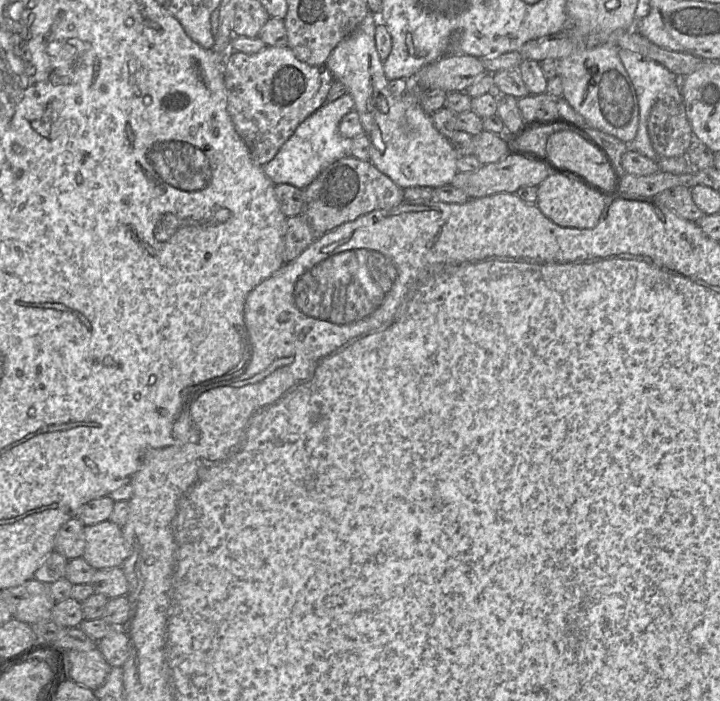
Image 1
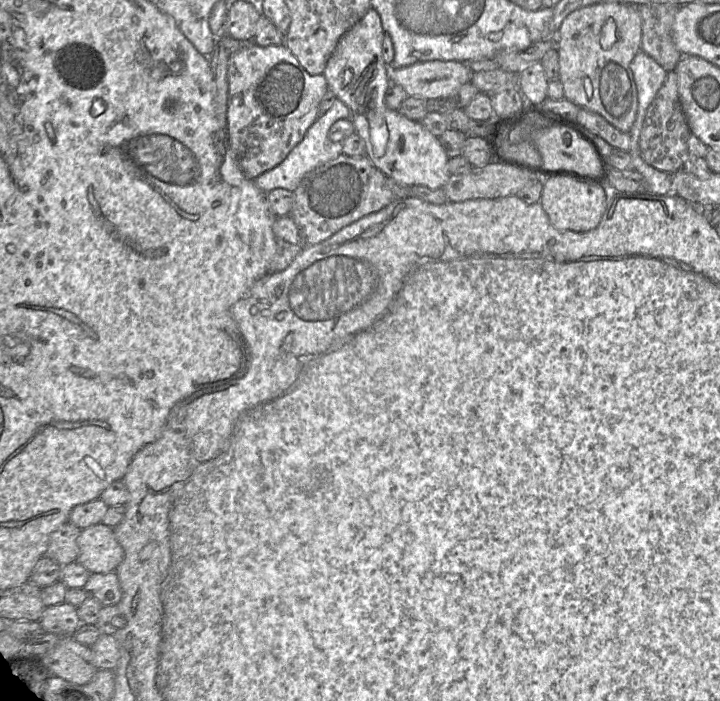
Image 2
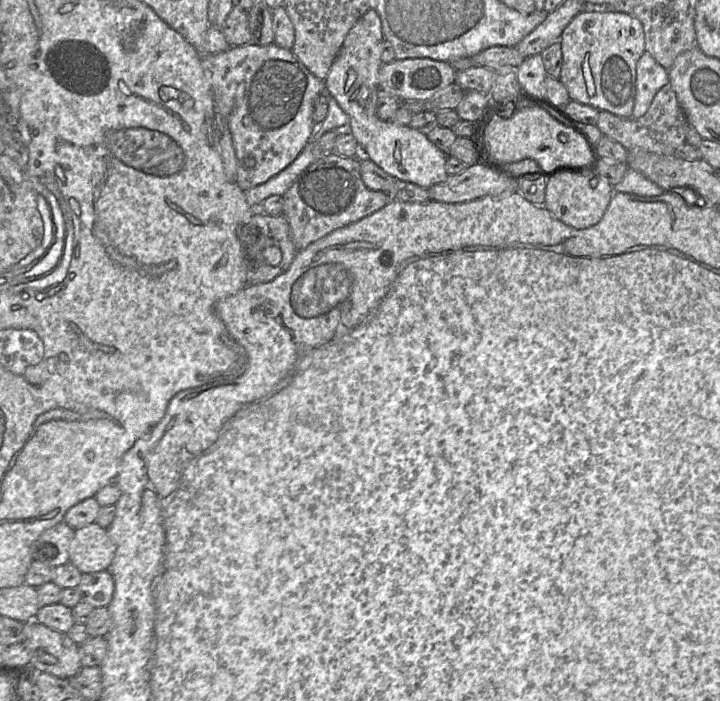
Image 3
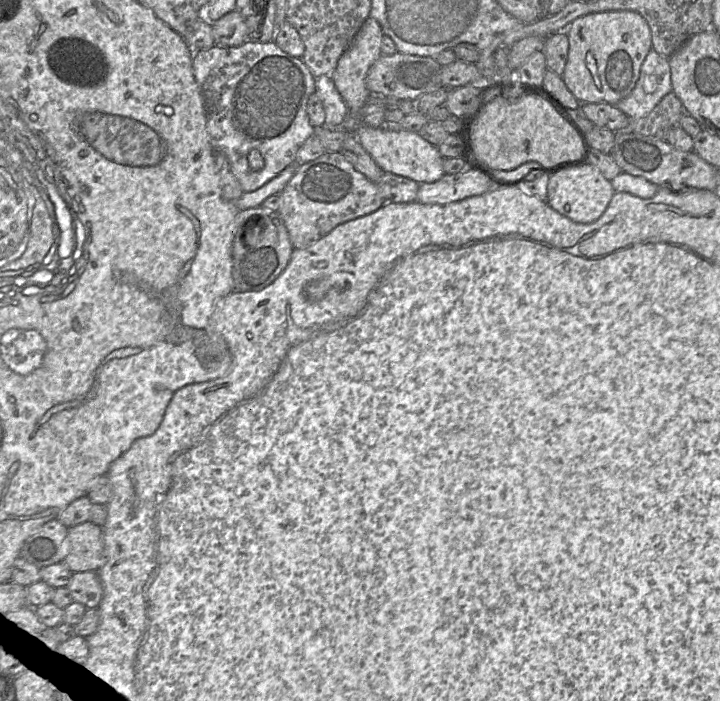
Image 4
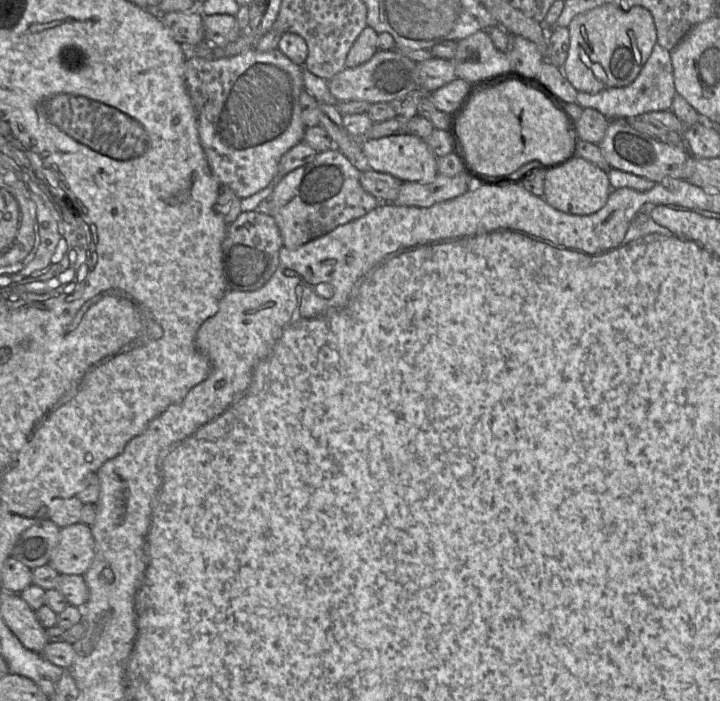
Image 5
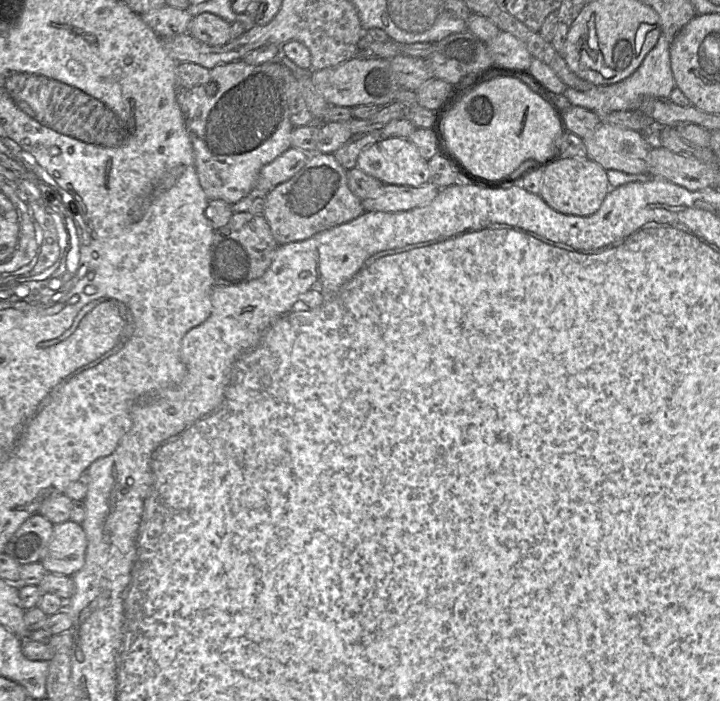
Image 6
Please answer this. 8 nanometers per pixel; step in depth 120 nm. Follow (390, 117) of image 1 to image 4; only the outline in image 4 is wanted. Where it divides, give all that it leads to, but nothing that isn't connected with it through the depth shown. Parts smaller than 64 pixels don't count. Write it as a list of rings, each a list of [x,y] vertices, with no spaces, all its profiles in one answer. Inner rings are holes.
[[[369,16],[337,63],[332,80],[345,101],[349,114],[357,113],[367,104],[367,98],[371,93],[366,86],[366,77],[371,66],[382,55],[381,44],[383,36],[380,24],[376,19]],[[359,125],[355,130],[355,136],[383,172],[401,175],[419,184],[435,182],[445,174],[444,158],[438,148],[417,132]]]

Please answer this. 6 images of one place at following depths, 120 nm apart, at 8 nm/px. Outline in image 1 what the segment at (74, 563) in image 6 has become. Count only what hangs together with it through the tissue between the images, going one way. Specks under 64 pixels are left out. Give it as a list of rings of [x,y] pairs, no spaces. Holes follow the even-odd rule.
[[[107,520],[85,526],[85,550],[83,559],[94,569],[121,568],[129,548],[123,529]]]

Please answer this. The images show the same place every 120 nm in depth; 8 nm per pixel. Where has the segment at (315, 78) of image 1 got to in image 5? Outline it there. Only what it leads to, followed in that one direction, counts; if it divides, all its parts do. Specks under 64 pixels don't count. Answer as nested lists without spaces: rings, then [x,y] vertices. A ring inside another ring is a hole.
[[[252,48],[242,54],[216,60],[208,60],[199,57],[189,57],[186,60],[186,86],[196,111],[199,140],[205,153],[209,168],[220,185],[233,190],[240,199],[249,197],[275,182],[279,177],[278,166],[282,156],[298,143],[304,142],[303,139],[306,126],[302,121],[302,112],[300,107],[300,94],[304,90],[303,69],[304,66],[299,66],[293,63],[278,48],[268,52],[260,52],[255,48]]]

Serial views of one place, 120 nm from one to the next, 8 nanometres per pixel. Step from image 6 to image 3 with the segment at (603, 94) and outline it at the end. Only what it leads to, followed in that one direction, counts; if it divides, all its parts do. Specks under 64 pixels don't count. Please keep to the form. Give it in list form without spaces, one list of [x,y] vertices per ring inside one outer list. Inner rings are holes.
[[[645,51],[636,64],[636,95],[632,118],[642,117],[657,92],[668,83],[668,70]]]

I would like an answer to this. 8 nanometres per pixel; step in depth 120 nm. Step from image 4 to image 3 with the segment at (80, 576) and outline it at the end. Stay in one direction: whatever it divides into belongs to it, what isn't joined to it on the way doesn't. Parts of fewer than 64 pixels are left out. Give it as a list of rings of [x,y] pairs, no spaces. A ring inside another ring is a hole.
[[[108,570],[82,574],[77,588],[81,601],[93,608],[108,607],[114,595],[114,579]]]

